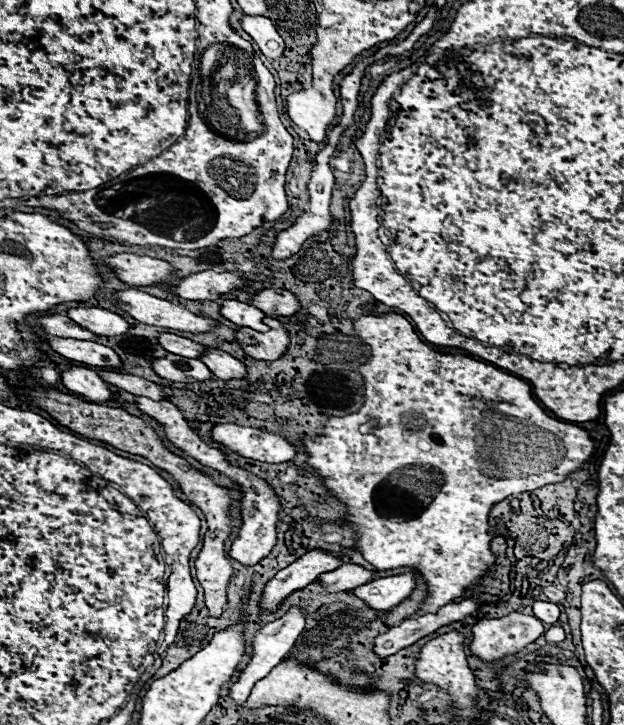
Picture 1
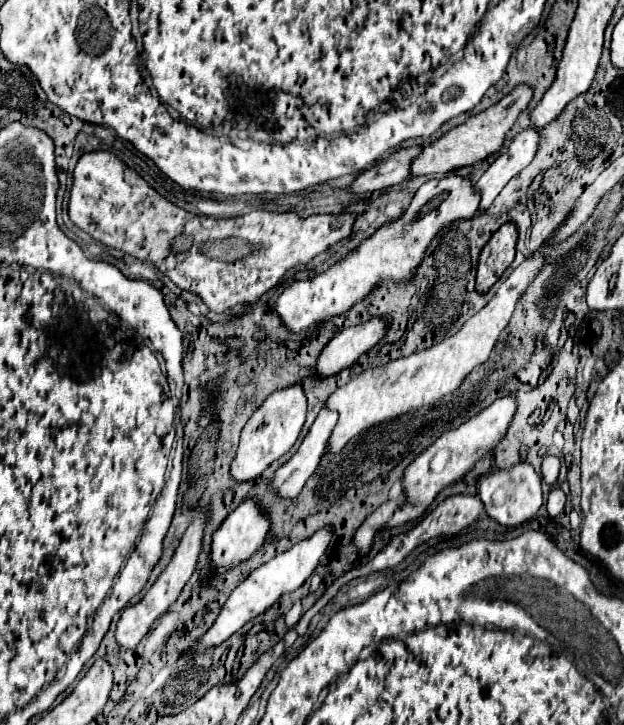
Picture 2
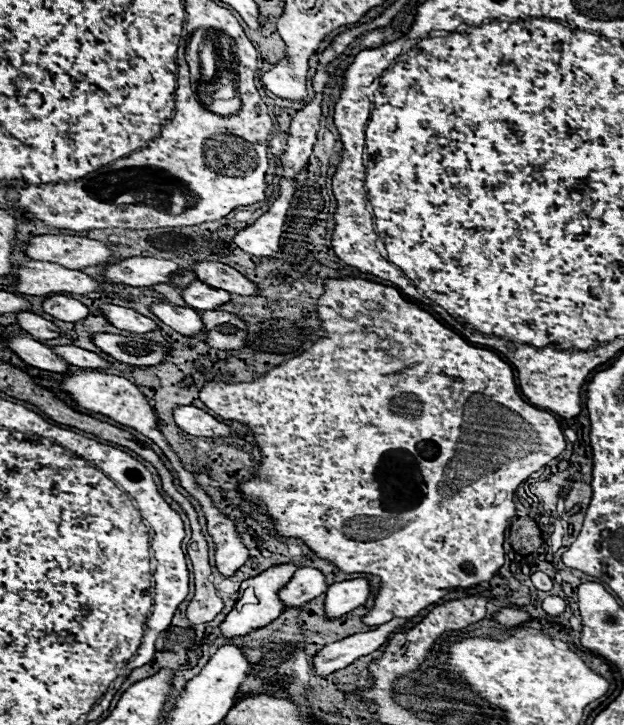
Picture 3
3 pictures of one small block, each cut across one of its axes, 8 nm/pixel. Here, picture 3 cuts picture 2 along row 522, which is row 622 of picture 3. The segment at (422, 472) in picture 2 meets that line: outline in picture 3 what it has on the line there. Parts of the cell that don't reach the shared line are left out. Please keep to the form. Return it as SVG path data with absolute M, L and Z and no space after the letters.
M398 618L398 620L390 620L384 626L378 626L370 632L358 632L352 634L348 638L342 638L338 642L330 642L326 644L320 652L316 652L316 656L312 658L314 664L314 672L318 676L326 676L332 674L340 668L346 668L348 664L352 664L354 660L372 654L374 650L378 650L392 632L398 632L408 620Z

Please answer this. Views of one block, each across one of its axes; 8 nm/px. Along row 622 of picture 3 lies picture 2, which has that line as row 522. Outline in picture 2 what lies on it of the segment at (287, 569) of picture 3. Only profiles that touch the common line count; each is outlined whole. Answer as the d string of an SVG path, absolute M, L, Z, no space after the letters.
M252 498L252 500L244 500L234 512L230 512L224 522L214 530L212 534L212 548L210 548L210 572L208 576L202 576L200 578L200 586L206 588L214 576L220 576L220 574L226 574L230 568L238 566L240 562L248 560L264 542L266 534L268 534L268 528L270 528L270 520L266 518L266 514L260 512L258 508L258 500Z

